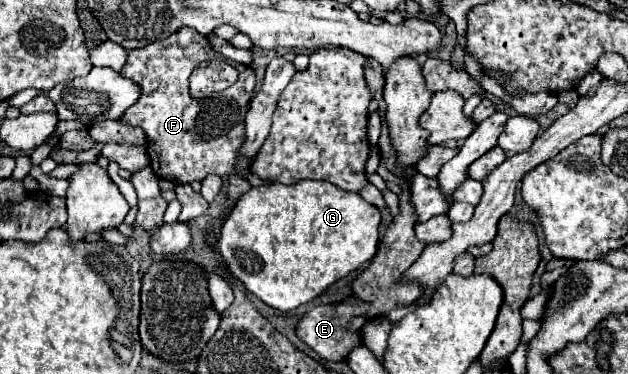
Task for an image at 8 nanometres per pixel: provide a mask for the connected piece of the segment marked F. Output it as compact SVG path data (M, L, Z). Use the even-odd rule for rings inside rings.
M181 28L179 32L171 34L165 40L157 40L153 44L147 44L145 48L129 50L129 58L127 58L127 64L121 70L121 76L129 78L129 80L135 80L141 86L141 98L137 100L137 104L133 104L125 112L125 116L121 120L131 124L131 126L143 128L143 132L147 134L147 154L149 154L149 160L151 160L151 168L163 180L169 180L169 182L175 182L175 184L191 184L195 180L201 182L209 174L233 176L233 172L235 172L233 164L237 164L237 152L241 152L241 140L245 140L245 114L247 114L249 102L253 98L255 72L253 72L251 66L231 62L239 70L239 80L223 92L217 92L217 94L213 94L209 98L203 98L203 100L195 100L195 98L189 96L191 70L199 62L213 60L213 58L231 62L211 48L207 36L201 36L193 28Z

